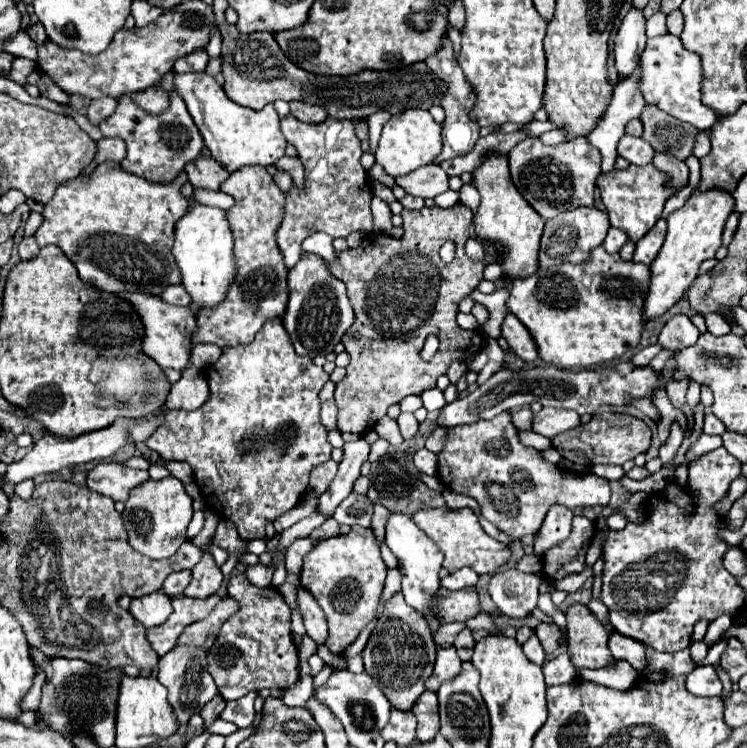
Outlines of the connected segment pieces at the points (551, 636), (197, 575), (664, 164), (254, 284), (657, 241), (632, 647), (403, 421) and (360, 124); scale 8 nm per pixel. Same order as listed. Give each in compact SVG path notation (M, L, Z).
M540 623L536 627L536 635L546 651L546 655L550 657L556 649L558 649L558 639L560 639L560 629L558 625L546 625L546 623Z
M204 553L202 561L192 569L192 583L186 587L182 593L184 597L194 597L194 599L206 599L210 595L216 595L224 575L216 567L214 559L210 553Z
M656 153L654 155L654 167L660 169L662 173L672 175L672 185L682 187L688 181L688 167L684 161L676 159L672 153Z
M244 166L234 175L226 179L226 183L220 185L220 189L234 197L234 205L228 209L228 221L230 229L234 233L234 257L236 257L236 277L226 293L226 301L222 305L216 305L214 309L200 309L196 313L198 317L198 329L194 331L194 345L198 343L214 343L218 347L236 347L246 345L254 339L254 335L260 331L264 321L282 317L288 303L288 269L284 265L282 253L276 245L276 229L282 221L282 209L284 209L284 193L276 187L272 177L268 175L265 167Z
M660 219L654 229L650 229L650 233L646 237L642 237L642 241L636 243L636 251L634 251L634 261L636 263L644 263L644 265L650 265L654 261L654 257L658 255L662 243L664 243L664 237L666 237L666 221Z
M612 633L608 647L610 647L614 659L627 661L634 671L640 673L642 669L646 669L646 651L640 641L630 637L622 637L620 633Z
M401 412L397 419L397 423L400 428L400 432L404 439L412 439L418 431L418 421L412 413Z
M358 119L354 123L356 123L356 135L358 135L360 143L362 143L362 151L368 151L370 143L368 143L368 125L366 125L366 119Z

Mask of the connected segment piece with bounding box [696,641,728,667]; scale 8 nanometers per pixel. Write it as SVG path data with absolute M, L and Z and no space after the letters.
M720 641L720 643L716 643L714 647L710 647L710 653L706 655L706 661L702 661L702 663L696 663L698 667L700 665L706 665L706 663L712 663L712 661L718 661L720 659L720 655L724 653L724 649L728 647L728 643L726 641Z

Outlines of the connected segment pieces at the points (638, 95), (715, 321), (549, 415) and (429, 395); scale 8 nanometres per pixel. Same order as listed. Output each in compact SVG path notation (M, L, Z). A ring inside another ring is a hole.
M634 69L634 73L628 79L616 85L608 111L588 137L588 141L602 153L604 173L614 169L618 157L616 147L620 137L624 135L624 127L628 121L640 117L644 105L646 101L642 101L642 89L638 89L638 69Z
M706 315L706 325L708 331L712 331L714 335L725 335L730 332L731 328L720 315Z
M542 407L542 411L532 415L532 431L540 433L548 439L556 437L558 433L564 433L568 429L574 429L580 425L580 415L566 409L550 409Z
M430 389L430 391L426 391L426 393L422 393L420 395L422 397L422 401L424 401L424 407L428 409L428 411L438 411L438 409L442 409L444 405L446 405L446 399L444 399L444 393L440 391L440 389Z

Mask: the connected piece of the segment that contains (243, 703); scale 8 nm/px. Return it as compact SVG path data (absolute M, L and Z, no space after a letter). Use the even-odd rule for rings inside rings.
M248 693L246 697L242 699L236 699L236 701L228 701L226 703L226 709L222 711L222 719L224 721L230 721L234 725L238 725L240 729L242 727L250 727L252 725L252 719L254 719L254 699L256 699L256 693Z

